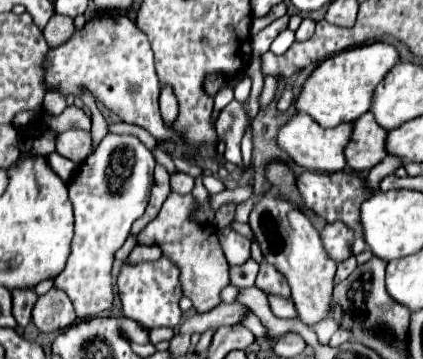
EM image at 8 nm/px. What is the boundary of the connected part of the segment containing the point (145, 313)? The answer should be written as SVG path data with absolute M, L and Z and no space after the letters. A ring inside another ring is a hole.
M160 257L154 263L140 263L134 267L124 261L118 275L118 291L124 315L142 323L146 329L176 327L179 324L182 311L178 307L178 301L182 297L182 289L178 281L178 267L166 257Z

